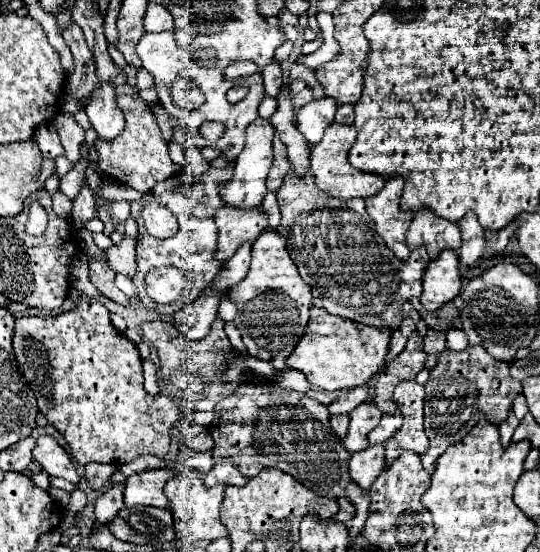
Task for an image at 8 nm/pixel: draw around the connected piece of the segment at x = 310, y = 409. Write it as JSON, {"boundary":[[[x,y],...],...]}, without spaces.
{"boundary":[[[241,384],[235,394],[215,404],[215,420],[207,428],[215,440],[213,456],[231,458],[243,476],[253,478],[263,468],[279,468],[319,496],[351,498],[356,514],[345,525],[351,536],[358,535],[365,526],[369,511],[369,492],[361,490],[347,472],[349,452],[343,440],[329,426],[327,406],[301,392],[279,388],[279,384]]]}

